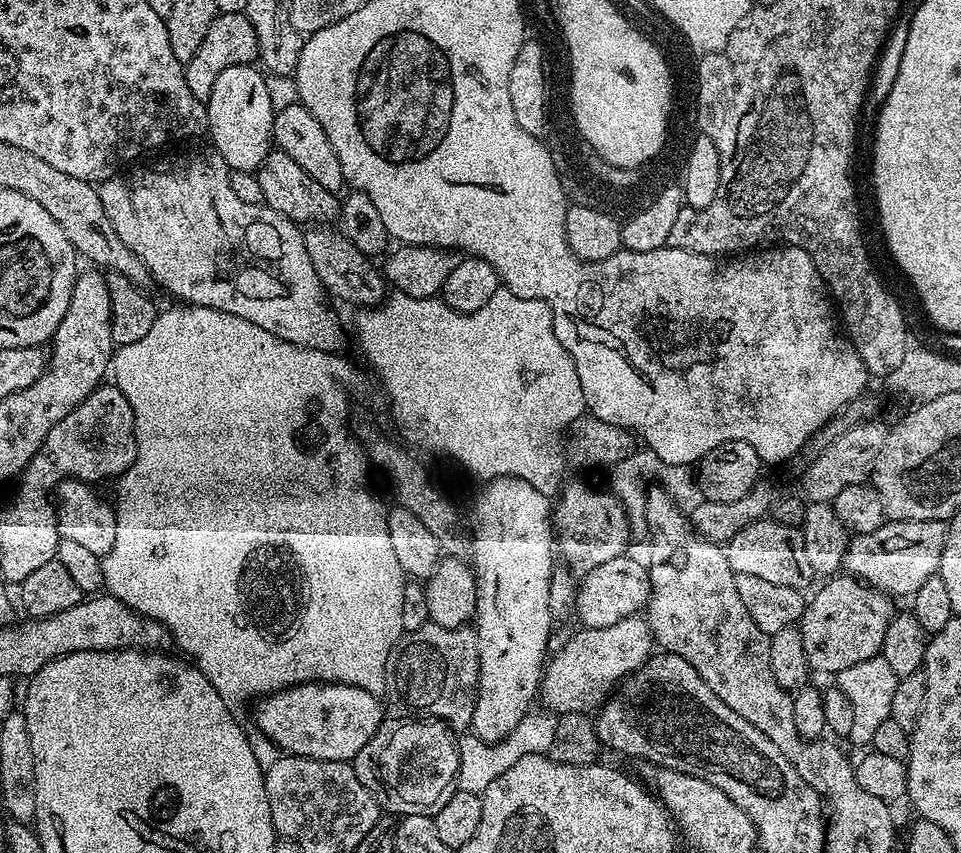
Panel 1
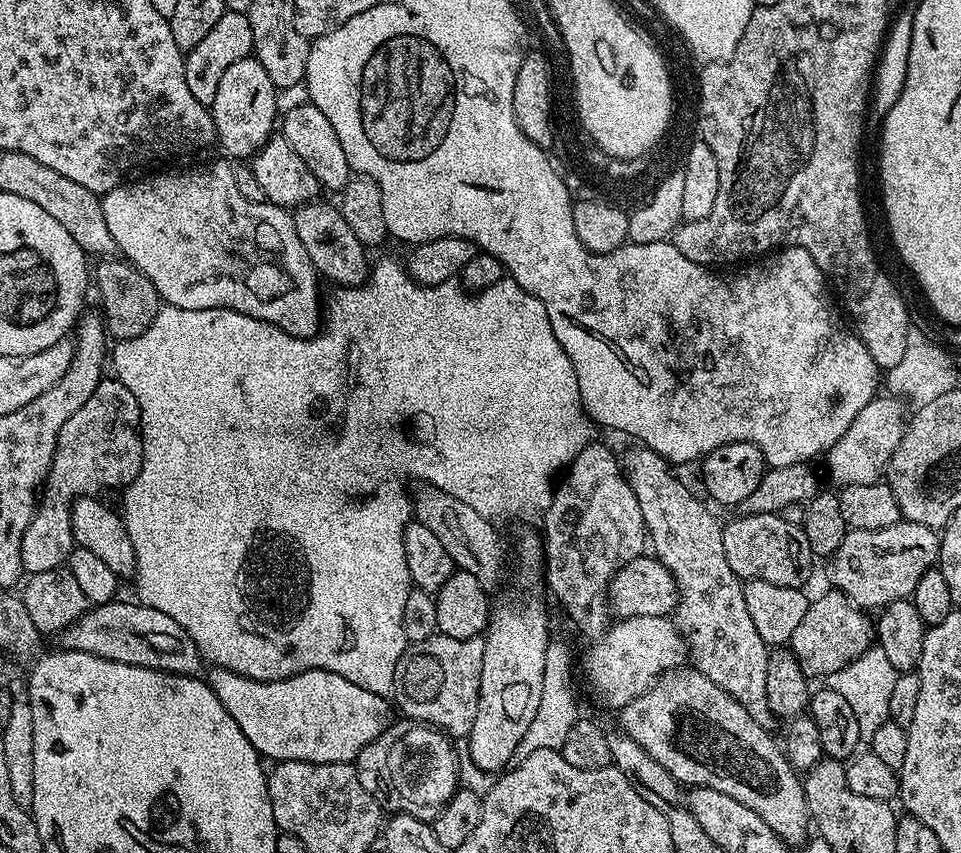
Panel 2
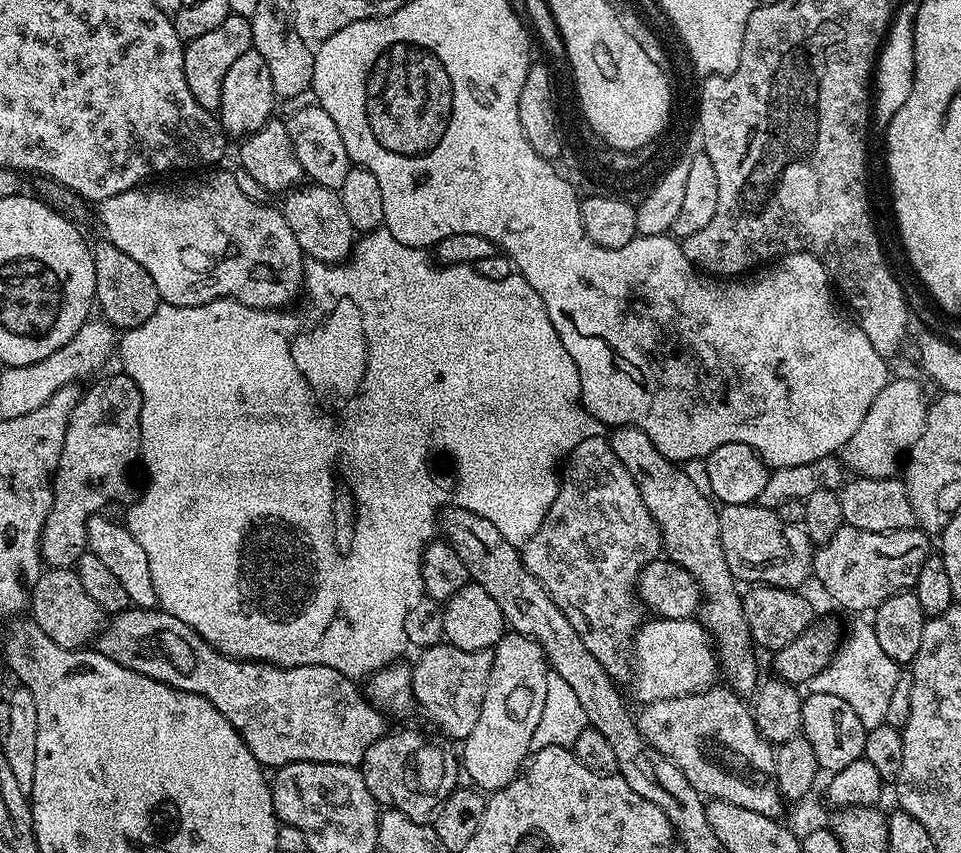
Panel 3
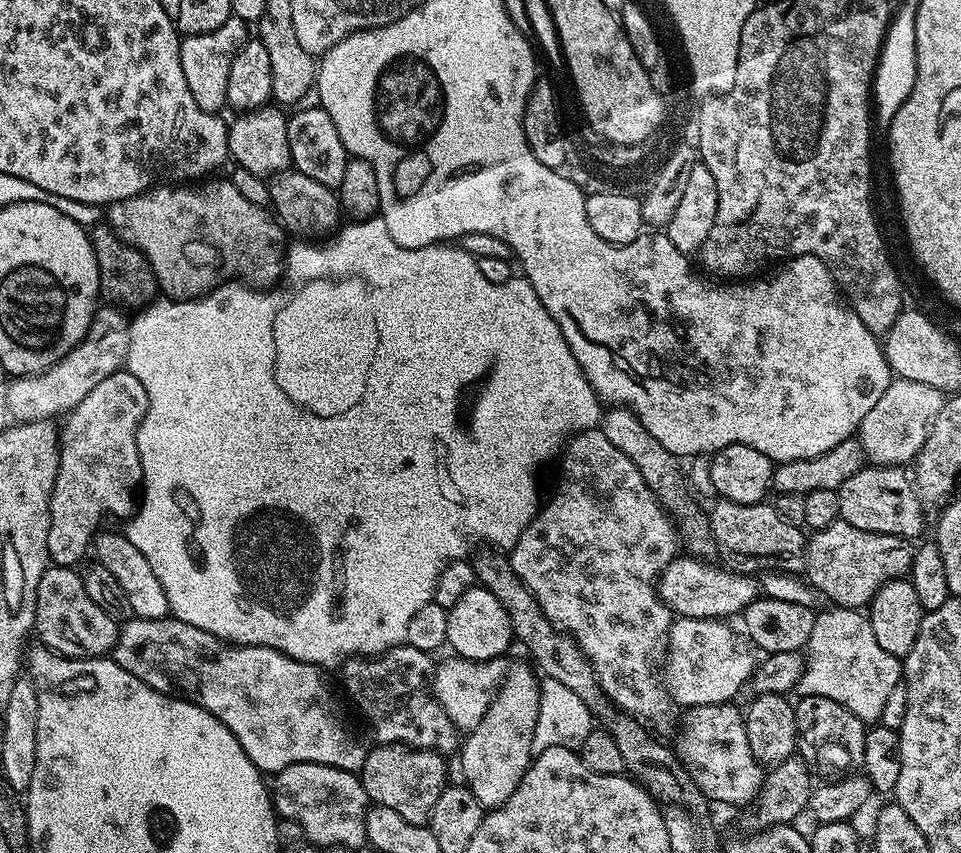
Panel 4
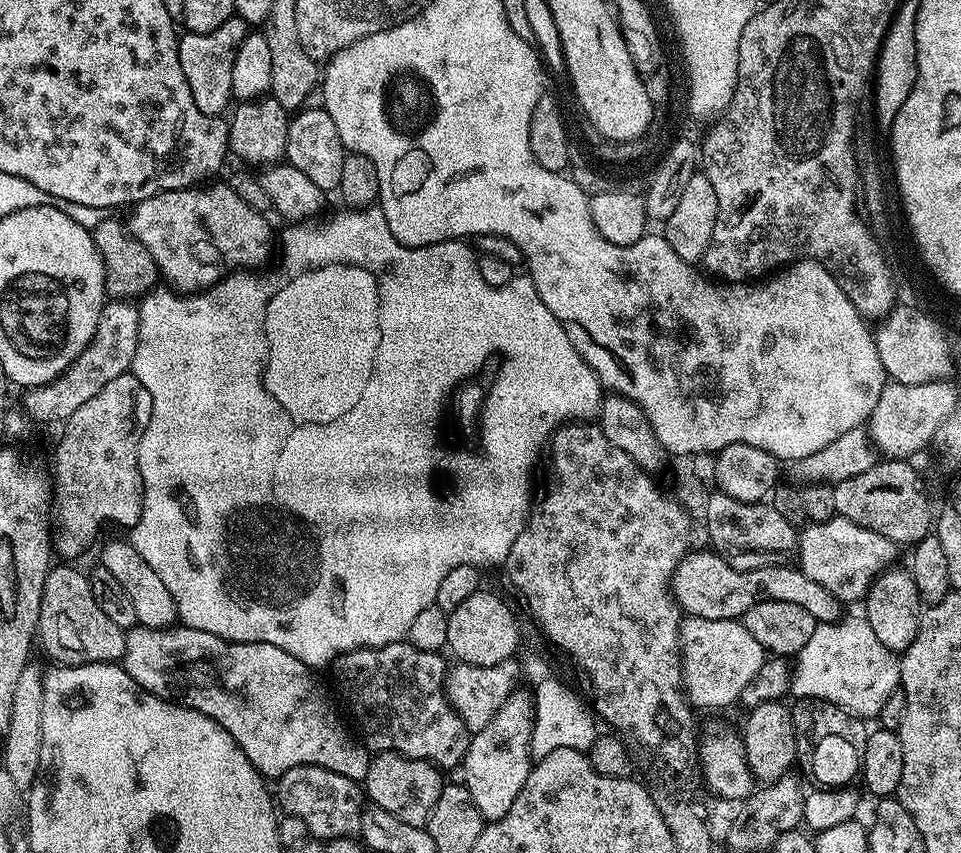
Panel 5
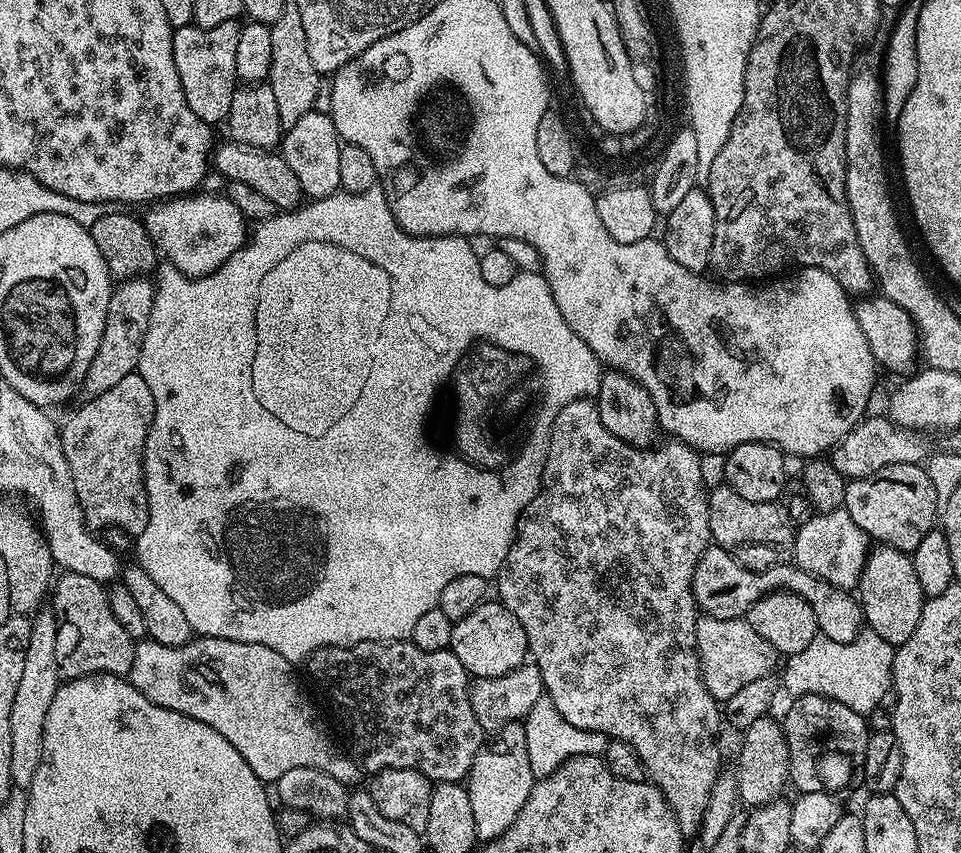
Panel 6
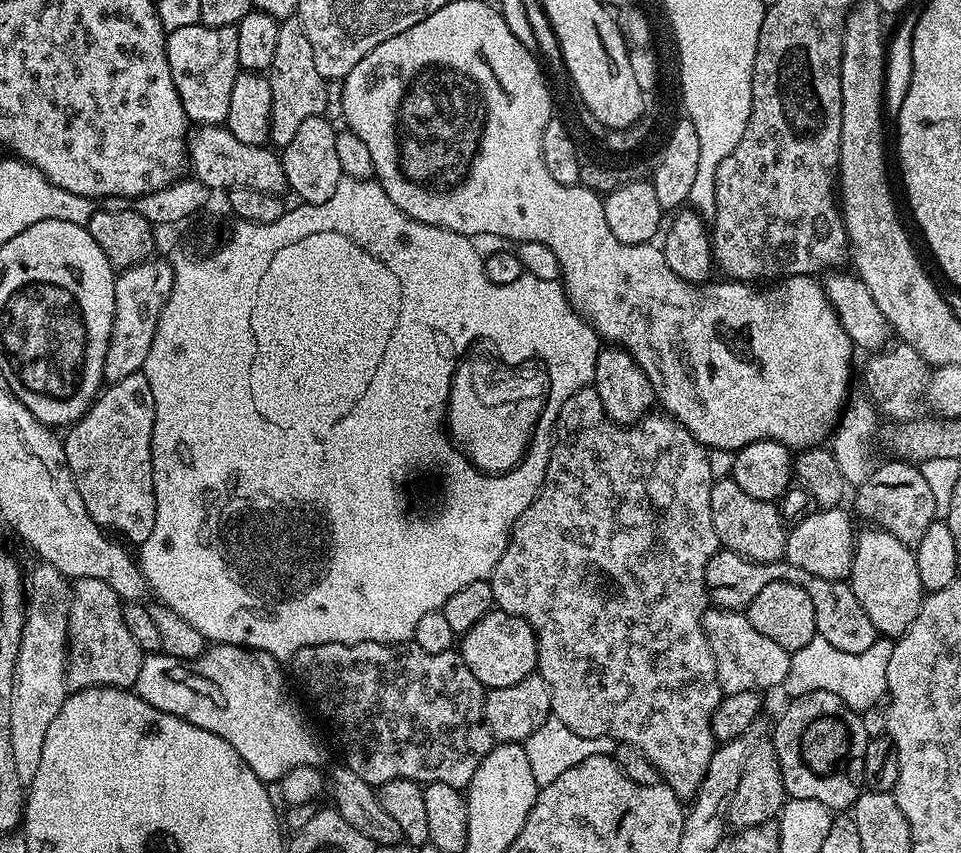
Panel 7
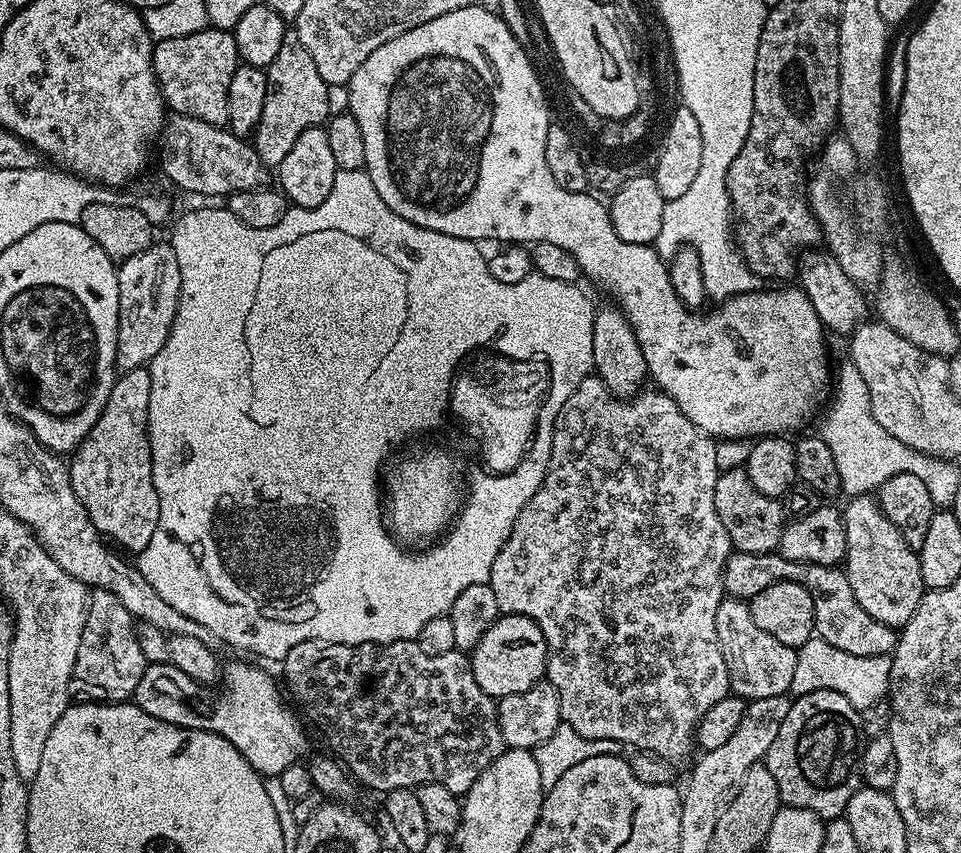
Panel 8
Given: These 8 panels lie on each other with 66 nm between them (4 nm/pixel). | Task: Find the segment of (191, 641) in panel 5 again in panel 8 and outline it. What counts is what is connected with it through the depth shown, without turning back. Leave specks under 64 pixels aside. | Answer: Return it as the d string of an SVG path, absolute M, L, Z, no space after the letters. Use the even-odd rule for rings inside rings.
M225 663L222 668L224 700L216 701L204 693L207 691L196 680L182 674L173 664L149 664L142 674L142 682L138 682L134 702L150 718L177 724L180 728L217 732L250 762L255 772L265 778L280 777L286 766L309 755L308 736L300 726L301 717L284 705L275 678L266 669L259 668L264 666L256 664Z

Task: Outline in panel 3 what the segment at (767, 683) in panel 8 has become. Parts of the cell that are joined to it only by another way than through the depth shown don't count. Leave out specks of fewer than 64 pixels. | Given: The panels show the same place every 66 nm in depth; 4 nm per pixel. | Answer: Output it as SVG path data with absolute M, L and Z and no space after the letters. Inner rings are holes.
M652 618L641 623L634 637L634 652L636 648L636 696L641 705L654 700L669 700L695 692L705 692L713 687L718 680L718 661L711 636L700 623L699 619L662 620Z

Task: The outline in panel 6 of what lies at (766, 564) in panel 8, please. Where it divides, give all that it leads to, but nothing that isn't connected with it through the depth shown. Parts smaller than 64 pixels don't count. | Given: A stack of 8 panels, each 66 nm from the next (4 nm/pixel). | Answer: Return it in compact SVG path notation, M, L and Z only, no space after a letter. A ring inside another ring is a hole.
M709 546L696 564L692 593L697 609L705 616L727 620L747 617L750 606L754 606L754 602L768 592L793 592L806 598L806 602L810 602L810 610L814 610L814 618L818 618L819 635L836 642L850 643L865 627L864 611L860 608L859 599L849 589L830 586L830 582L802 570L794 562L757 570L747 568L731 552Z

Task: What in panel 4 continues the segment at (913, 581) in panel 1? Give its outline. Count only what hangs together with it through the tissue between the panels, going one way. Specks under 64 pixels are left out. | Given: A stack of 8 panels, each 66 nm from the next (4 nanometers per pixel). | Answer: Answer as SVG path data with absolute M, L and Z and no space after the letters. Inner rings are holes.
M842 519L834 521L830 526L815 529L806 540L806 579L817 593L841 608L863 609L872 603L876 591L887 580L898 580L907 577L912 571L912 563L916 560L916 548L911 539L903 540L890 534L874 534L866 530L858 530Z

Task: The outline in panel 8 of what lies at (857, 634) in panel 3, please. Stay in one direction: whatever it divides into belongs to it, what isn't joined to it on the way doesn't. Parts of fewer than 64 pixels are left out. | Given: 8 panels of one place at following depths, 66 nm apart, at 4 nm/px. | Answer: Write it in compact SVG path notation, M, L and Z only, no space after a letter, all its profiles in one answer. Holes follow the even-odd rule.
M813 636L797 649L793 681L789 691L795 696L813 693L816 690L834 690L857 711L874 706L875 702L889 695L889 672L892 660L889 655L852 655L838 650L824 639Z

